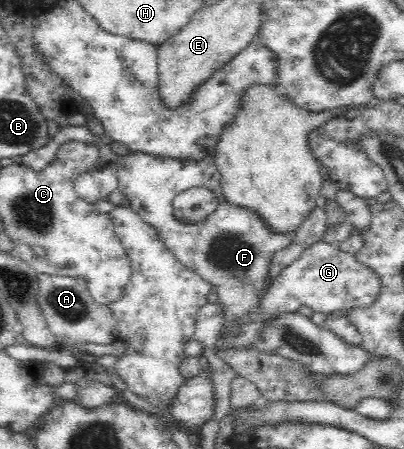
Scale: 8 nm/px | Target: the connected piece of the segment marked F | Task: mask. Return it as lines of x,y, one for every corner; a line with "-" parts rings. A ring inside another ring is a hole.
131,152
117,158
115,174
118,176
117,189
124,195
123,199
129,201
129,208
155,231
175,259
214,289
224,316
221,337
238,338
243,331
243,320
261,309
271,283
268,277
274,255
294,243
297,232
280,232
272,228
258,212
228,202
213,156
174,158
-
196,186
210,188
216,194
219,206
198,223
184,223
174,216
173,199
185,189

